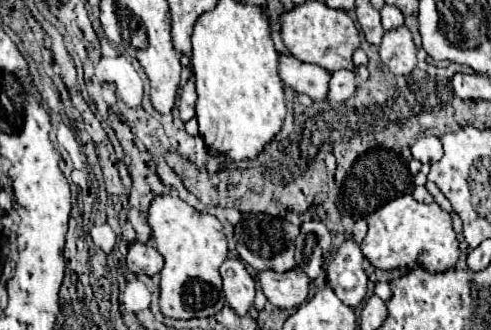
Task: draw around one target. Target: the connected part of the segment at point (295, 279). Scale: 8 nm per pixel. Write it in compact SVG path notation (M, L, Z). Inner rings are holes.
M295 267L285 273L261 271L257 275L257 283L265 293L267 301L271 301L275 307L293 309L307 299L311 279L301 267Z

